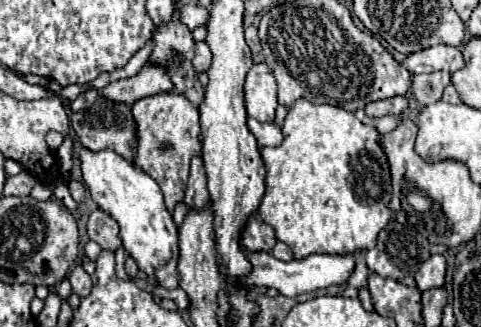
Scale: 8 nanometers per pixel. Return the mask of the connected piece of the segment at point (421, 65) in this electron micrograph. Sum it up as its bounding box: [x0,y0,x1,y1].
[402,44,464,74]

